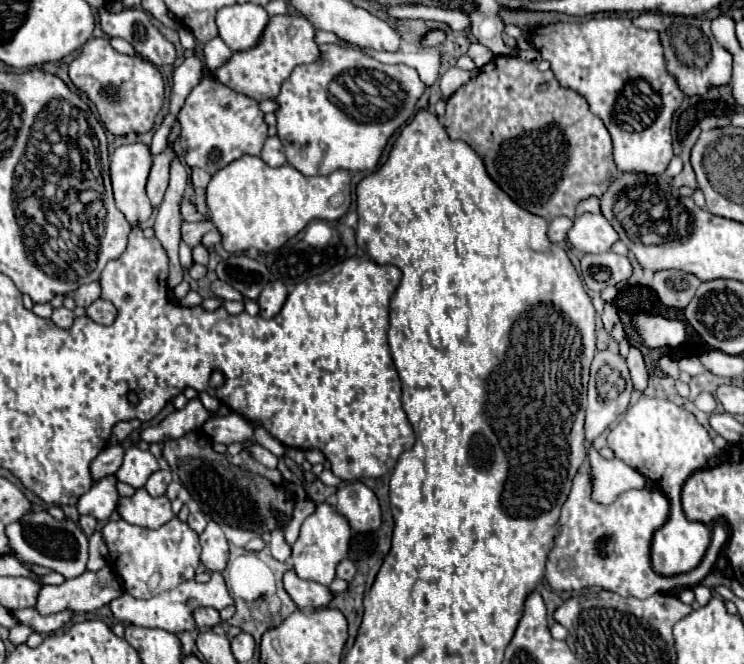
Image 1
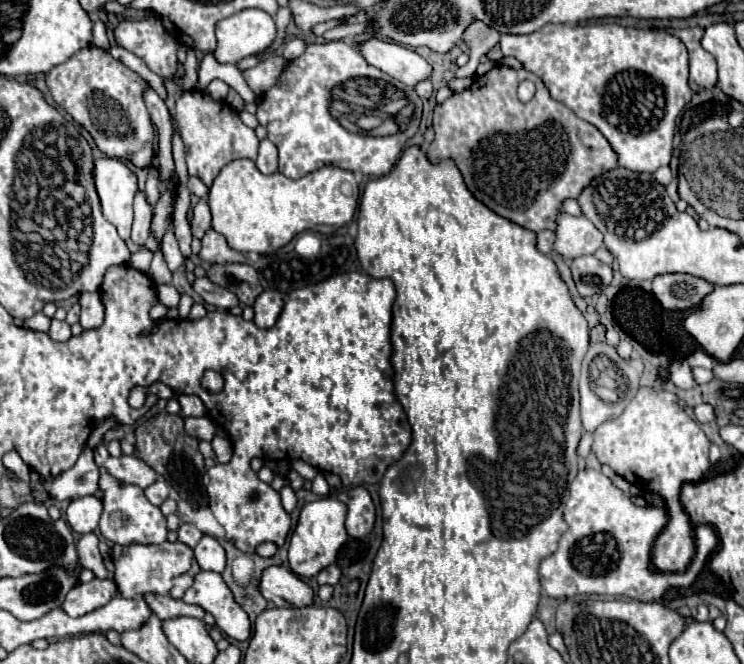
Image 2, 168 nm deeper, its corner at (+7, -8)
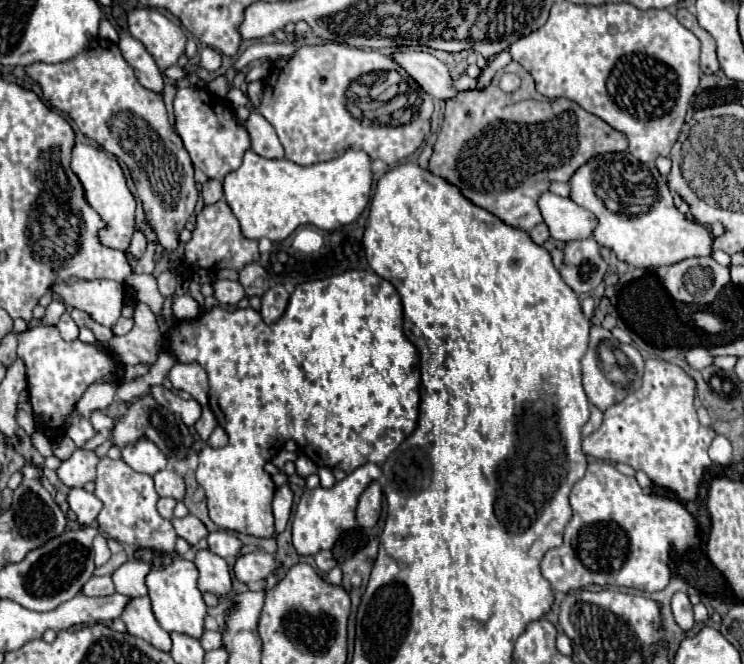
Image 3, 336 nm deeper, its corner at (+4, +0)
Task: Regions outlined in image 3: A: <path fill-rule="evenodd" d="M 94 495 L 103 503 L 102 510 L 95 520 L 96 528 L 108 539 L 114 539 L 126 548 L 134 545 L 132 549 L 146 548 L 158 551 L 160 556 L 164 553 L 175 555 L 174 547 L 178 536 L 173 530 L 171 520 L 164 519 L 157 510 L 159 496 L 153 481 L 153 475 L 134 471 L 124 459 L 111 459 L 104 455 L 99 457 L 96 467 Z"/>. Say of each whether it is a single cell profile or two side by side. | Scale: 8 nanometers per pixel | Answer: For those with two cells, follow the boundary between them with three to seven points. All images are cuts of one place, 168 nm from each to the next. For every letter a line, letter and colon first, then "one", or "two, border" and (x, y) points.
A: one

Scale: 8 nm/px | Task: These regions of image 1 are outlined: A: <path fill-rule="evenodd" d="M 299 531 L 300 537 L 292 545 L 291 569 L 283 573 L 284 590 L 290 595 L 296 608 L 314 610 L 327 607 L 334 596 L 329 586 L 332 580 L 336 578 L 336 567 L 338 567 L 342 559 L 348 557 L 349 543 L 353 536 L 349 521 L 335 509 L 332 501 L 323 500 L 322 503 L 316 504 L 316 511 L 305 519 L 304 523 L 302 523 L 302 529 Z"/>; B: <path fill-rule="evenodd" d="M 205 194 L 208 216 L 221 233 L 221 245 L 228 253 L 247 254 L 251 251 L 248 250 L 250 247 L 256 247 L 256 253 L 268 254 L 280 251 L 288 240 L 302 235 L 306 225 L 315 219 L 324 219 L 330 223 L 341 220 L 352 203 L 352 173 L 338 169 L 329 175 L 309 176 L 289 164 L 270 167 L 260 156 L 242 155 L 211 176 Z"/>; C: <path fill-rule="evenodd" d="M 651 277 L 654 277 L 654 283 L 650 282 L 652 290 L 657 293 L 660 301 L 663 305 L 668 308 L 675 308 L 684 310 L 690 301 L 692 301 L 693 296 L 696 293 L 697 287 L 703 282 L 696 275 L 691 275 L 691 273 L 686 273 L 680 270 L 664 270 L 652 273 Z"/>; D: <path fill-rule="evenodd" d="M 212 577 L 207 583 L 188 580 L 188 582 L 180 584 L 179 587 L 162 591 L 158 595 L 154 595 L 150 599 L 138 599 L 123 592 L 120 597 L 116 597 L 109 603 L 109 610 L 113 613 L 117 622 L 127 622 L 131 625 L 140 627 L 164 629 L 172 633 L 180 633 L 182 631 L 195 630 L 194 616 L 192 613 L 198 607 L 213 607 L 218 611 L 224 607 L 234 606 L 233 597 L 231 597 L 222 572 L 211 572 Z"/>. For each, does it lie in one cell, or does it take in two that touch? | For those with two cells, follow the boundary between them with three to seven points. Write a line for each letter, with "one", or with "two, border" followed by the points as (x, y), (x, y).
A: two, border (292, 567), (301, 578), (315, 580), (328, 586)
B: one
C: one
D: one

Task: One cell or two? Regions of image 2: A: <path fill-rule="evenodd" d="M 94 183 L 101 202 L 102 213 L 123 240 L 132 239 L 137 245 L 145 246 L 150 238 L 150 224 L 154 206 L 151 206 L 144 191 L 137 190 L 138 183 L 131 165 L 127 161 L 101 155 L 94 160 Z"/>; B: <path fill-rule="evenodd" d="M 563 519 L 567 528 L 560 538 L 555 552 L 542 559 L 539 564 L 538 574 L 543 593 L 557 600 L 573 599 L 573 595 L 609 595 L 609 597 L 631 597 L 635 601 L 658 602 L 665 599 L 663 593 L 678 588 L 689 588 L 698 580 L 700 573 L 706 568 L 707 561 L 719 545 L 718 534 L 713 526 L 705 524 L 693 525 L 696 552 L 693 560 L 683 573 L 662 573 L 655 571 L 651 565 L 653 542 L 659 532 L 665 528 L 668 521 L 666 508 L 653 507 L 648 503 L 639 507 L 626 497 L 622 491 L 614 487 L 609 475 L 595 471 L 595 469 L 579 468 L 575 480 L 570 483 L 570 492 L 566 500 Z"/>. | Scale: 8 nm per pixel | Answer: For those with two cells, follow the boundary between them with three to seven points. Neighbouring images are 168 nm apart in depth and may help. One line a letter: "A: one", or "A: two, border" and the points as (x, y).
A: two, border (138, 190), (133, 197), (133, 219), (130, 237)
B: one

